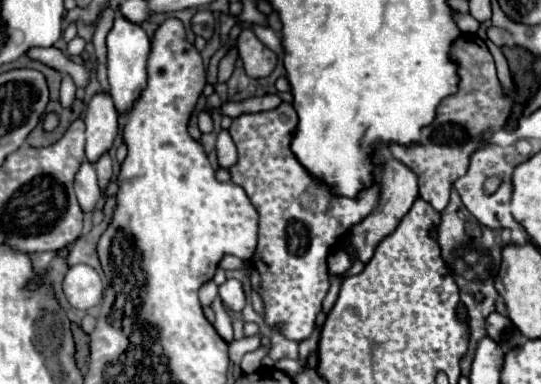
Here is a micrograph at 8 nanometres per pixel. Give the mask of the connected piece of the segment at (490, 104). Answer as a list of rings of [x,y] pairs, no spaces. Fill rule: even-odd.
[[[463,33],[451,47],[451,57],[459,63],[459,91],[445,97],[437,109],[435,121],[423,129],[421,143],[411,147],[389,145],[395,159],[407,165],[419,179],[419,195],[435,211],[443,211],[457,177],[467,173],[471,155],[485,147],[493,133],[505,127],[511,115],[513,95],[505,93],[495,71],[493,55],[477,35]]]

